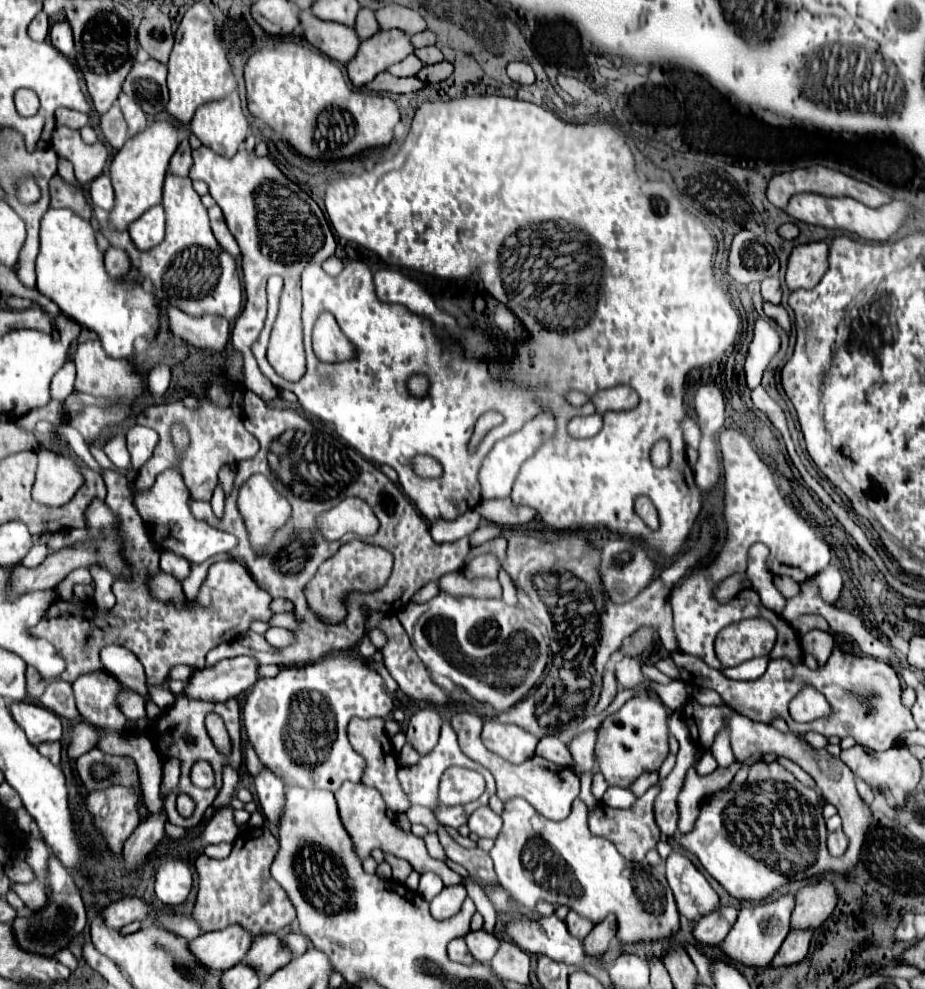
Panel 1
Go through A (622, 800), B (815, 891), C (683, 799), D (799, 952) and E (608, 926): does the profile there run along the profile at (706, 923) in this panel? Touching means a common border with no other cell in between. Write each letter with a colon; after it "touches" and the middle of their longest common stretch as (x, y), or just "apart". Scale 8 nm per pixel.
A: apart
B: apart
C: apart
D: apart
E: apart

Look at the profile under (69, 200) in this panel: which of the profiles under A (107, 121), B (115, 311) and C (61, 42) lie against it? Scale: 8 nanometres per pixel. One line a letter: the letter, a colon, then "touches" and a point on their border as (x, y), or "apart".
A: apart
B: touches (71, 210)
C: apart

